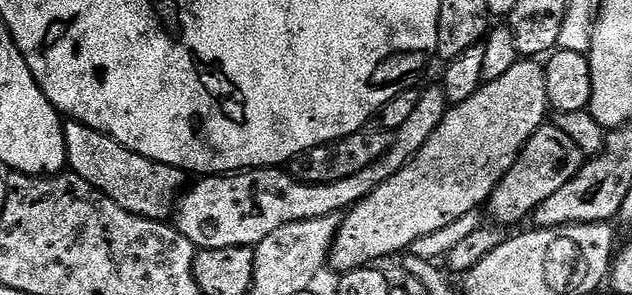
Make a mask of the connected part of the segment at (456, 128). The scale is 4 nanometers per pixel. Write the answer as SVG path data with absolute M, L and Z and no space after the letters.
M520 58L509 74L486 81L473 98L448 107L441 126L433 130L429 142L421 146L419 153L397 174L393 174L393 178L377 186L377 190L369 193L342 217L335 243L331 245L330 271L346 274L374 265L379 262L375 260L383 260L386 256L406 253L417 238L437 234L437 230L457 222L457 218L465 218L465 214L482 209L482 204L484 207L490 201L493 190L523 155L523 148L531 135L548 119L547 73L544 65L535 60L538 59Z

